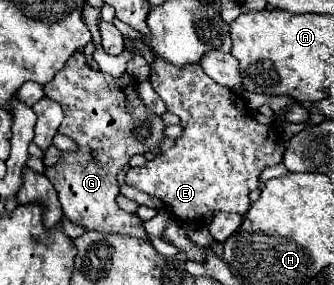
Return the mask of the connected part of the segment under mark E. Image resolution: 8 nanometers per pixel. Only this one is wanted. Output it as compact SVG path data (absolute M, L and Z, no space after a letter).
M155 55L151 63L149 83L155 89L155 93L163 99L167 111L179 115L183 133L175 139L175 145L171 149L159 153L153 161L145 163L143 167L129 169L125 175L125 183L147 195L161 199L171 211L171 215L183 225L197 225L207 217L207 213L217 211L237 213L243 217L251 205L247 195L251 189L259 185L261 171L283 161L285 147L277 143L277 129L271 125L257 123L251 111L247 111L247 101L235 91L217 85L211 77L203 73L199 63L175 67L163 57Z

